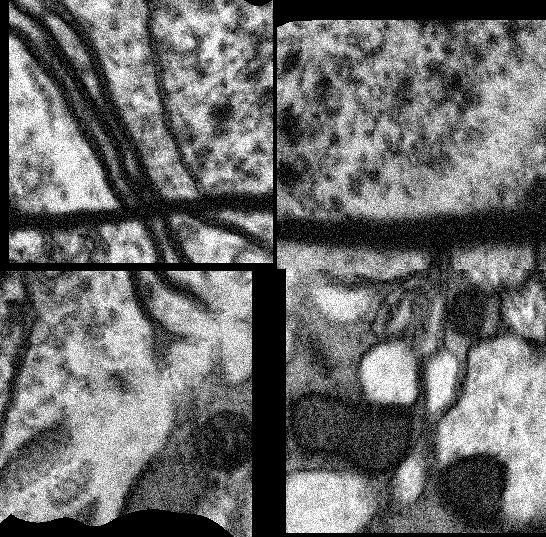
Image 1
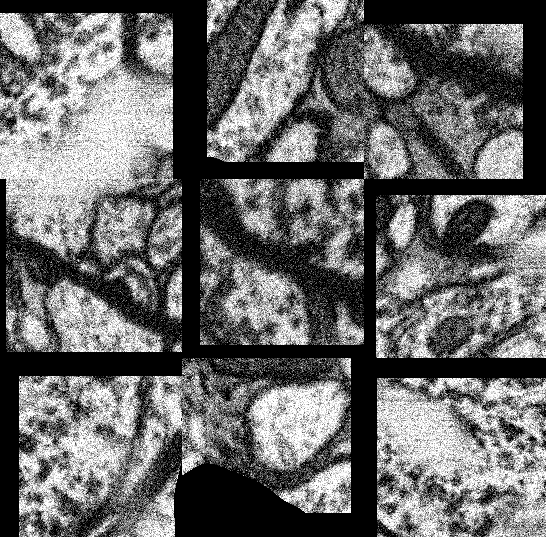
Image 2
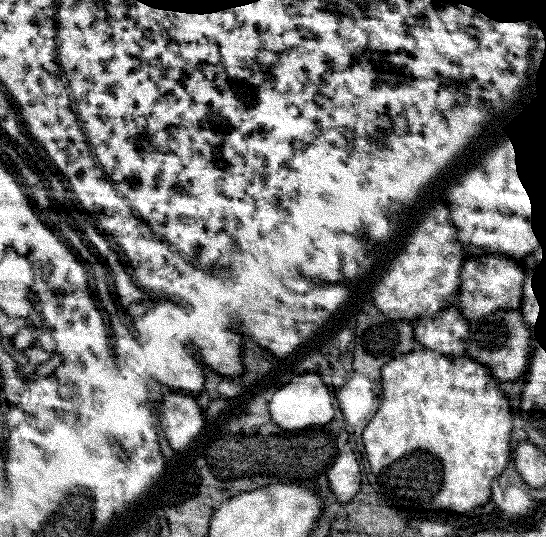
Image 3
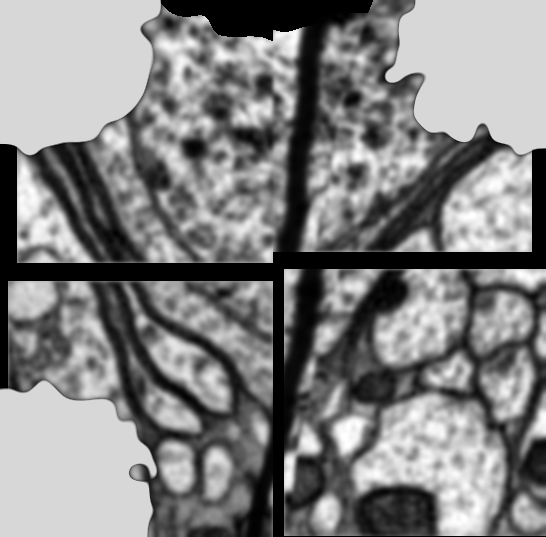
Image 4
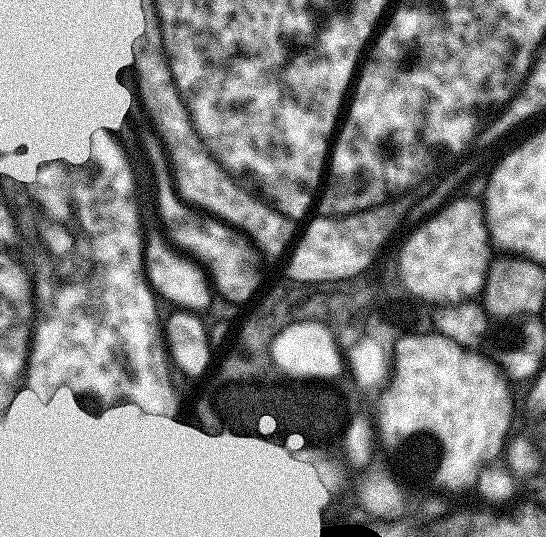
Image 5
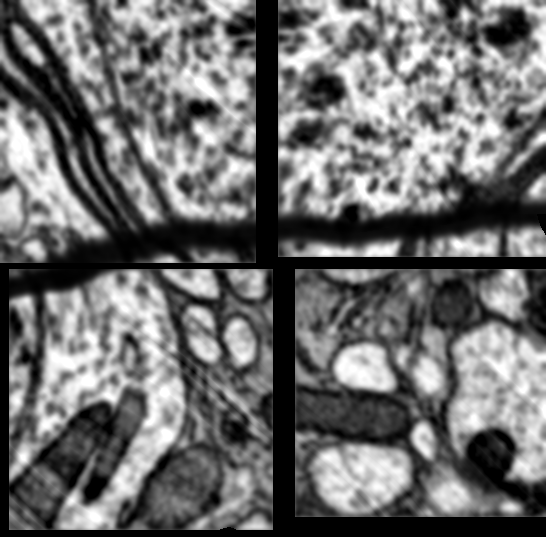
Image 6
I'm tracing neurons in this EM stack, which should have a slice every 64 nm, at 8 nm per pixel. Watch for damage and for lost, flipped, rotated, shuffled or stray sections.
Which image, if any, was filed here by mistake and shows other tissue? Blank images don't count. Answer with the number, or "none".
none

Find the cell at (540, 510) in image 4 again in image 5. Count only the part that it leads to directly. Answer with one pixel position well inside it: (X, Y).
(525, 459)

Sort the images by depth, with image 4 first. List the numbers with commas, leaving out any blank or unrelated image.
4, 1, 3, 5, 6, 2

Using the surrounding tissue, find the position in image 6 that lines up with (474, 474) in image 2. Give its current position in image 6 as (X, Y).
(346, 189)

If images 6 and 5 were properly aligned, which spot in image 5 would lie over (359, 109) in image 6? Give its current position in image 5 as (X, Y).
(341, 78)

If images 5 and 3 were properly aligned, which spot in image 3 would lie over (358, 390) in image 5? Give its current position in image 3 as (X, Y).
(348, 425)

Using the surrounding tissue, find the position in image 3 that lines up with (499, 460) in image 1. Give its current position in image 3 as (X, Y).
(432, 456)

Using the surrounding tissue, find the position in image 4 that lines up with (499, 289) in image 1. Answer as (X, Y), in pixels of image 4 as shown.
(418, 362)

